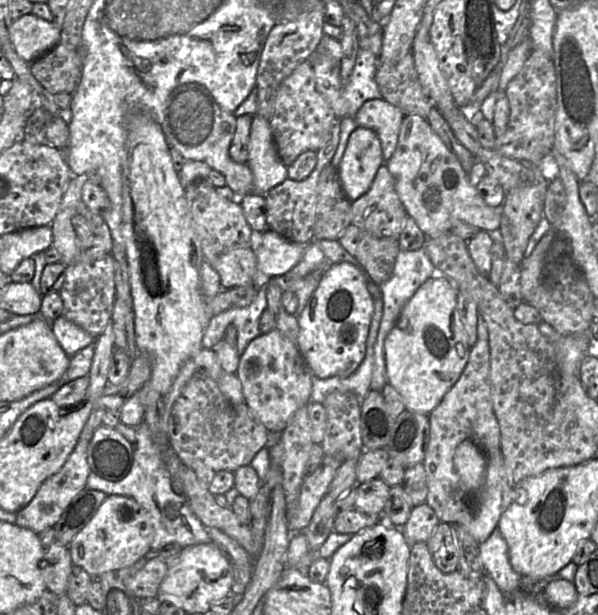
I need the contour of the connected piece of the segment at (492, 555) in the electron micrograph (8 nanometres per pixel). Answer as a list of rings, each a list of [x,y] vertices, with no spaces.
[[[498,528],[479,544],[479,553],[486,575],[496,582],[506,599],[514,594],[524,594],[520,591],[520,581],[524,576],[512,568],[507,543]]]

